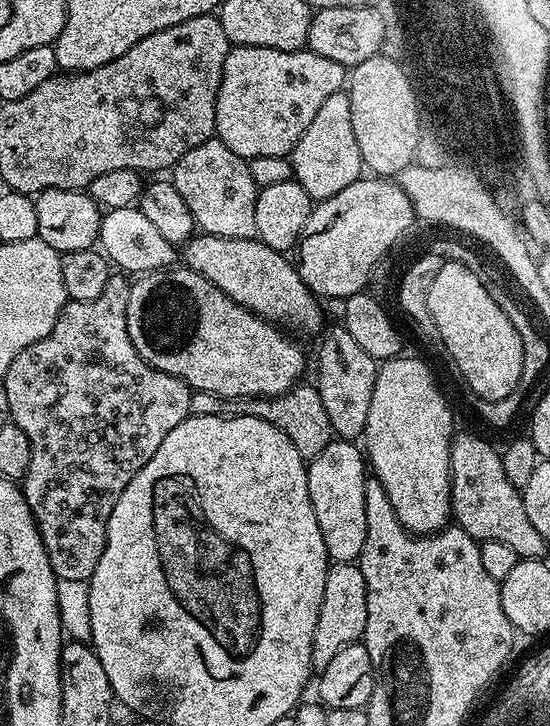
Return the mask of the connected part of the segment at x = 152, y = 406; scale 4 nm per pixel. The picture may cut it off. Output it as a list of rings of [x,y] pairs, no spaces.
[[[112,274],[109,275],[106,282],[106,290],[102,290],[102,294],[98,294],[98,298],[94,298],[90,302],[69,300],[64,305],[64,309],[60,311],[60,316],[54,322],[50,334],[46,334],[46,338],[42,338],[30,346],[26,346],[26,350],[22,350],[22,354],[18,354],[18,358],[14,358],[14,362],[10,364],[10,370],[2,378],[11,423],[17,424],[22,430],[22,434],[26,434],[26,438],[30,438],[30,450],[32,451],[30,470],[26,470],[24,475],[22,491],[34,514],[38,530],[42,534],[42,542],[48,551],[50,566],[54,570],[57,580],[66,578],[91,580],[94,570],[98,566],[98,558],[102,558],[102,550],[106,546],[108,519],[122,490],[126,490],[126,486],[130,486],[134,474],[138,474],[138,470],[142,470],[142,466],[146,466],[146,462],[150,462],[150,458],[154,458],[154,454],[158,454],[158,446],[162,446],[162,438],[166,438],[166,434],[170,434],[170,430],[174,430],[174,426],[181,424],[190,414],[190,398],[193,389],[189,388],[186,382],[147,364],[138,354],[138,350],[134,350],[134,342],[130,342],[130,334],[126,330],[126,302],[130,302],[131,289],[132,286],[127,275]]]

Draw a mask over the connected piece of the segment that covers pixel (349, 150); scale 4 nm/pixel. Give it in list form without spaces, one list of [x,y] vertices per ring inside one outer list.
[[[341,90],[330,94],[326,102],[314,114],[310,126],[306,126],[306,134],[291,152],[292,175],[310,194],[313,201],[328,200],[338,190],[346,190],[356,180],[361,179],[365,171],[362,154],[358,154],[358,142],[354,138],[354,125],[350,123],[350,98],[347,91]]]

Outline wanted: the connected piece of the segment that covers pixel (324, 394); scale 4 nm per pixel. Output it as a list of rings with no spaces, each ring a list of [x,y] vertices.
[[[342,326],[333,332],[323,333],[320,353],[316,356],[316,380],[314,386],[326,406],[326,418],[330,418],[333,433],[341,440],[355,441],[366,430],[366,414],[370,414],[370,398],[374,398],[374,382],[378,362]]]

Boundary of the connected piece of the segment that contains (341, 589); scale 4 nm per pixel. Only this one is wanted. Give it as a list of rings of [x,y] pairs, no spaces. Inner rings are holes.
[[[359,563],[350,564],[332,564],[326,574],[326,590],[322,590],[322,606],[318,614],[318,626],[314,626],[314,642],[312,643],[312,670],[313,673],[319,674],[322,670],[326,670],[326,665],[331,662],[339,654],[341,650],[346,650],[346,646],[363,641],[364,631],[366,630],[366,578],[362,578],[362,570]]]

